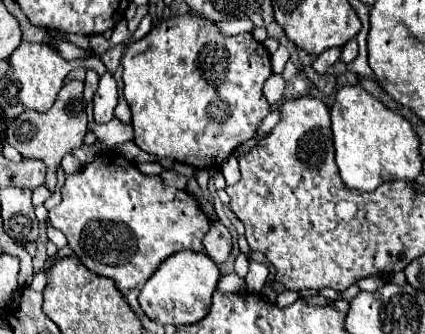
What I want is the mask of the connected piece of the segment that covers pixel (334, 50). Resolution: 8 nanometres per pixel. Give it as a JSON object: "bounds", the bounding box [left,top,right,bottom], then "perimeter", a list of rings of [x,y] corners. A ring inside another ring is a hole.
{"bounds":[313,47,341,73],"perimeter":[[[331,47],[331,49],[327,49],[325,53],[321,53],[321,55],[315,59],[313,69],[315,69],[317,73],[325,73],[325,71],[339,59],[339,55],[341,55],[341,49],[339,49],[339,47]]]}

